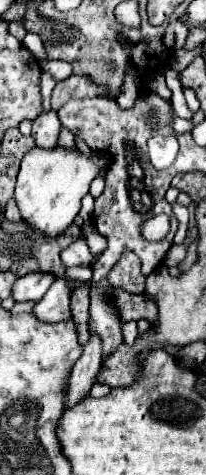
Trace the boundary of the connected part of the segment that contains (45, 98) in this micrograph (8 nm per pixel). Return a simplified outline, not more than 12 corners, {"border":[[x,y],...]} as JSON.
{"border":[[41,74],[43,112],[51,110],[51,95],[57,82]]}

